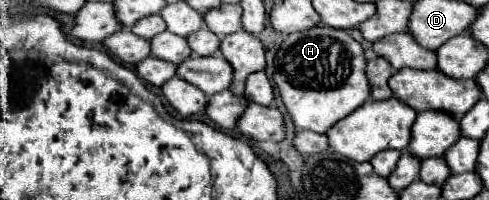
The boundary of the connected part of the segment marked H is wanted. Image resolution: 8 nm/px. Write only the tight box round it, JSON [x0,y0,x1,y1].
[275,25,371,133]

